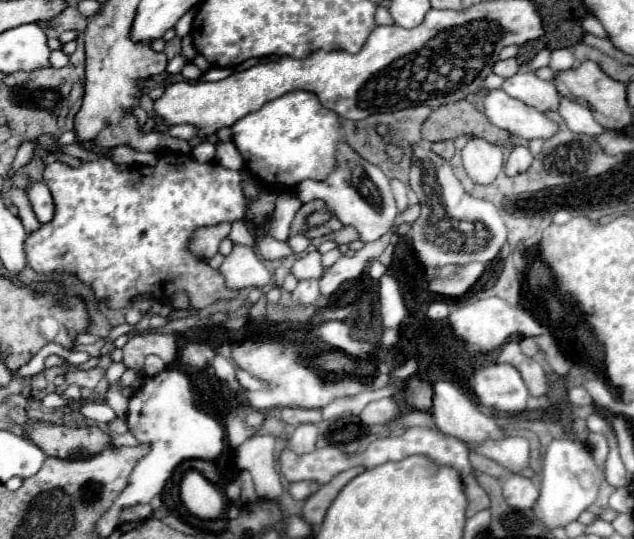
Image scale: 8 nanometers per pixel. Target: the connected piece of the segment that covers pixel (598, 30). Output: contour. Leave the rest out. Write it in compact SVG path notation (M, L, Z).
M586 17L586 19L582 21L582 27L584 27L584 31L588 31L588 33L592 33L592 35L596 35L596 37L608 39L608 33L604 31L602 23L600 23L596 17Z

